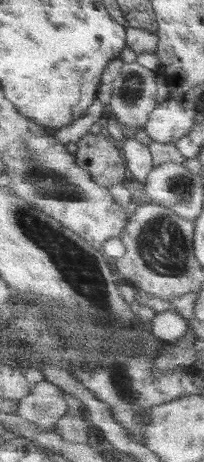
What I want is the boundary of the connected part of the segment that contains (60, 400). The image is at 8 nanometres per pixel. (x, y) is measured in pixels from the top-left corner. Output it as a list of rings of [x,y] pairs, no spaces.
[[[47,379],[32,387],[32,393],[19,401],[17,414],[37,423],[45,431],[56,429],[58,422],[69,412],[65,390]]]

